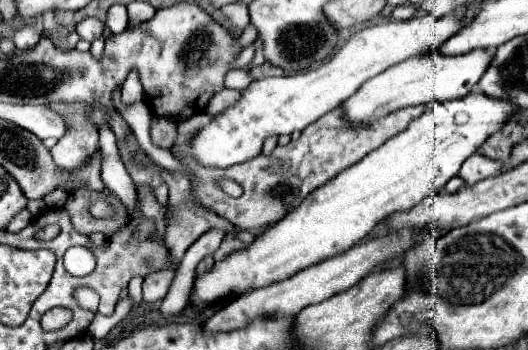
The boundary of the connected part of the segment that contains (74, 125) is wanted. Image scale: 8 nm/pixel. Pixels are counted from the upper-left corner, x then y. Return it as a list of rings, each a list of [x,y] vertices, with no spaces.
[[[56,102],[48,104],[48,108],[56,110],[68,122],[68,134],[50,150],[52,158],[56,166],[74,170],[98,150],[98,130],[88,122],[88,110],[92,110],[92,106],[86,102]]]

